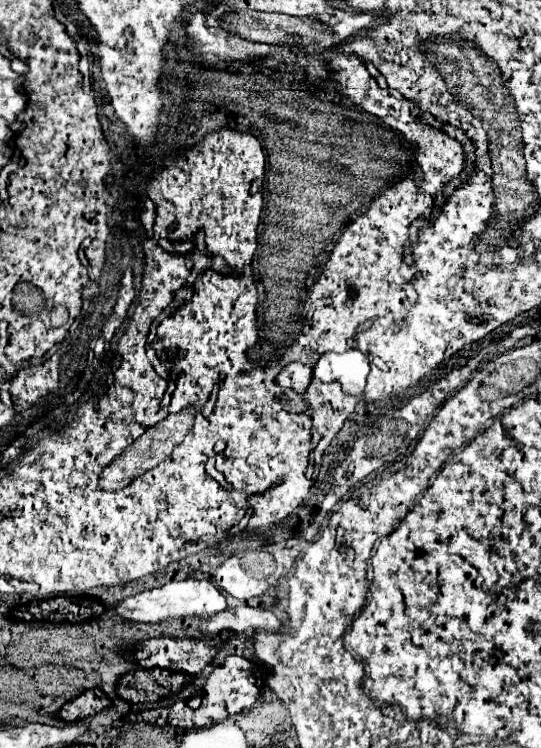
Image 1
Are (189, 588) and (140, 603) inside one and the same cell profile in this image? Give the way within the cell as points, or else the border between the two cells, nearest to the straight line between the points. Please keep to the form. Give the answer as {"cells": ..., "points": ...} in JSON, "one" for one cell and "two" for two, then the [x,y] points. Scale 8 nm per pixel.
{"cells":"one","points":[[164,598]]}

